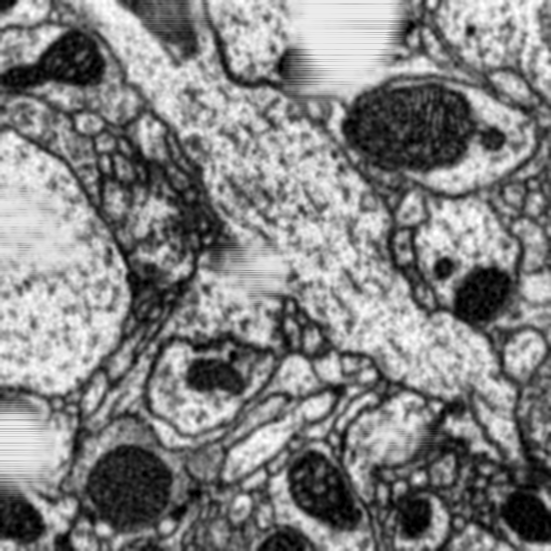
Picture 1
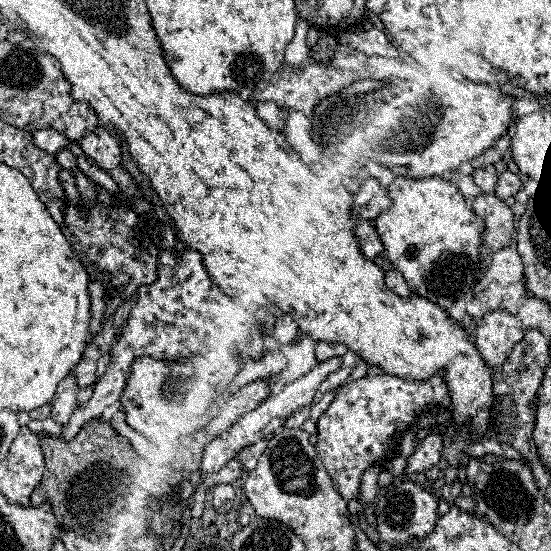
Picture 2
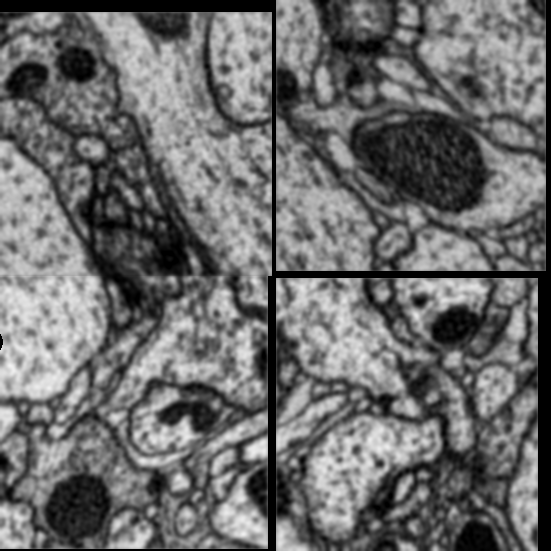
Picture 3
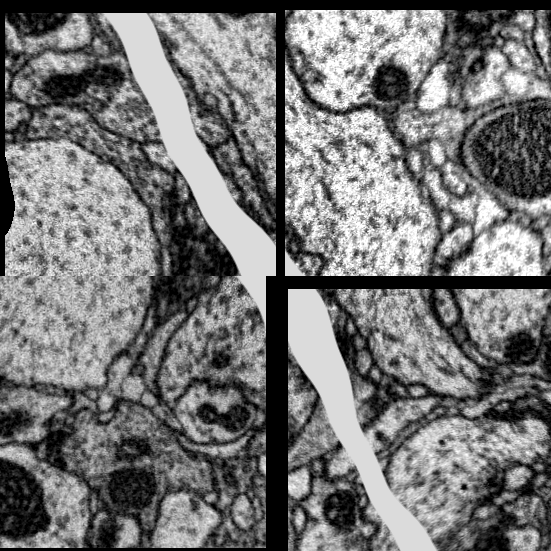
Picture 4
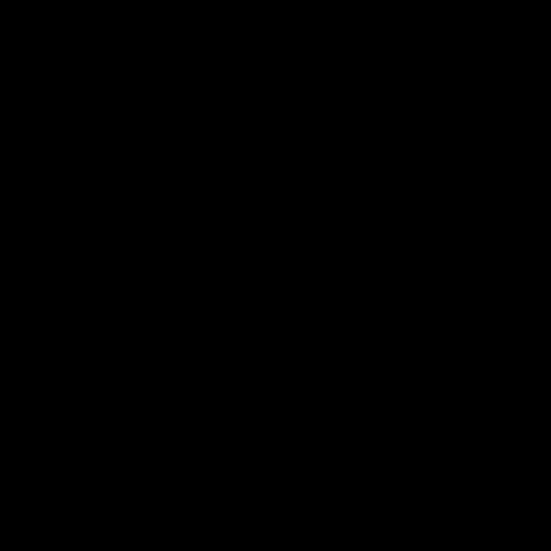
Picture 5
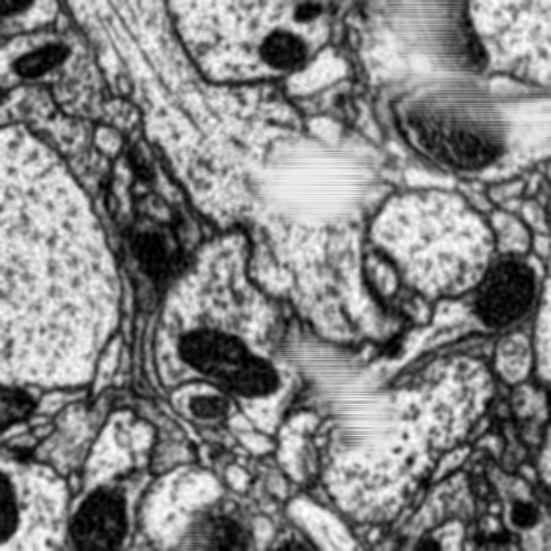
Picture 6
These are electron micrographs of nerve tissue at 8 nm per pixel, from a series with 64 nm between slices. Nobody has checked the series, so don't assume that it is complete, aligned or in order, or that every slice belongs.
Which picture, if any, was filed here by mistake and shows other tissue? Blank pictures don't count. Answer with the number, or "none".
none

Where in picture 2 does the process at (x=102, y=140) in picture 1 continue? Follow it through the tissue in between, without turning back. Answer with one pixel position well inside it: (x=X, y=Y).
(x=64, y=158)

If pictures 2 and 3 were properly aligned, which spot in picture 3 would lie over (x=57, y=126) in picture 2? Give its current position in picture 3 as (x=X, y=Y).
(x=98, y=132)

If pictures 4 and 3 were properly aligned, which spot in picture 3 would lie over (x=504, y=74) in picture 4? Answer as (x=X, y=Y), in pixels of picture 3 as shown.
(x=387, y=86)

